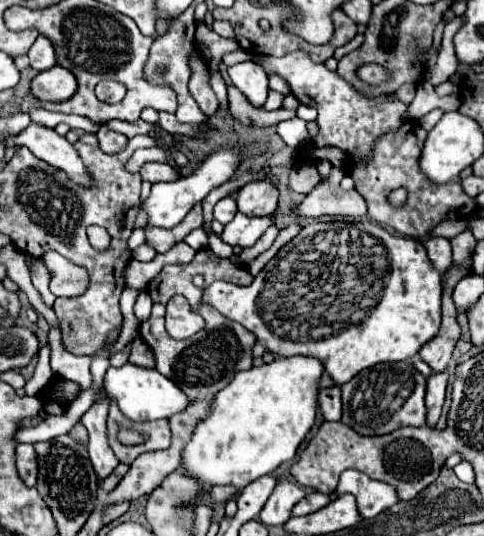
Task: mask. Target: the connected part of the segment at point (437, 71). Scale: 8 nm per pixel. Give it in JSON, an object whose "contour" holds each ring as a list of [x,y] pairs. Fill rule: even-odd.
{"contour":[[[455,16],[451,22],[447,22],[437,62],[435,66],[427,72],[427,80],[429,80],[429,82],[445,82],[445,80],[449,80],[449,78],[455,74],[455,70],[457,70],[459,64],[457,64],[455,52],[453,52],[453,36],[457,34],[459,26],[463,26],[463,16]]]}

